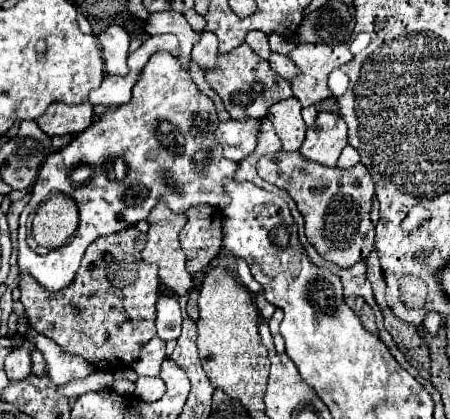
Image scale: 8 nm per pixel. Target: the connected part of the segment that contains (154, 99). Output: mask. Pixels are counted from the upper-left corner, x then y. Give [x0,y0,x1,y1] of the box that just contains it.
[19,51,237,291]

